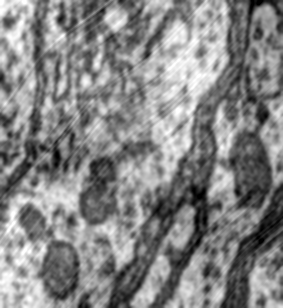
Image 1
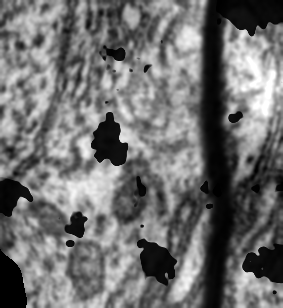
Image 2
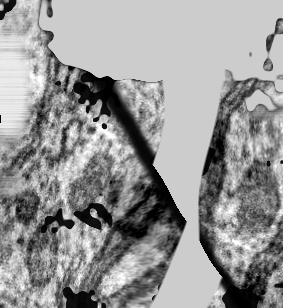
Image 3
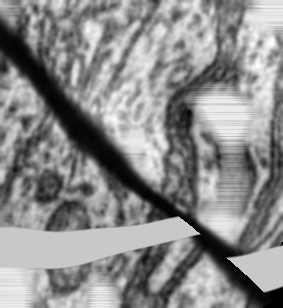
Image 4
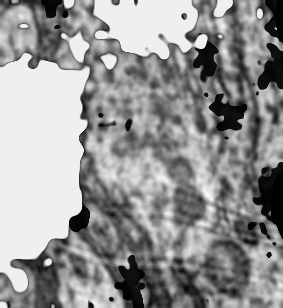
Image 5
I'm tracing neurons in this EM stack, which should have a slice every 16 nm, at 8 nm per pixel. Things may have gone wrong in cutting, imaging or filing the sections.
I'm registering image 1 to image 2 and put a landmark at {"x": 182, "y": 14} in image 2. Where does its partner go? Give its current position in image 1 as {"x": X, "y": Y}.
{"x": 172, "y": 9}

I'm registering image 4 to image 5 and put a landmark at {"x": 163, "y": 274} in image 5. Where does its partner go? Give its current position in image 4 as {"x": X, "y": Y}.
{"x": 134, "y": 266}

